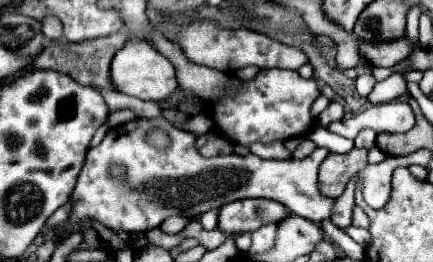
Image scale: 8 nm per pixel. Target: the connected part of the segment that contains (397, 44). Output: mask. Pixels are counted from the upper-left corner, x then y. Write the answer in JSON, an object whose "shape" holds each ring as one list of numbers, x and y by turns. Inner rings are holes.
{"shape":[[407,37,401,41,385,41,385,45,365,45,365,41,361,41,361,53,367,61,371,61,371,65,377,67,391,67,401,59,407,59,413,49,415,43,411,43]]}

